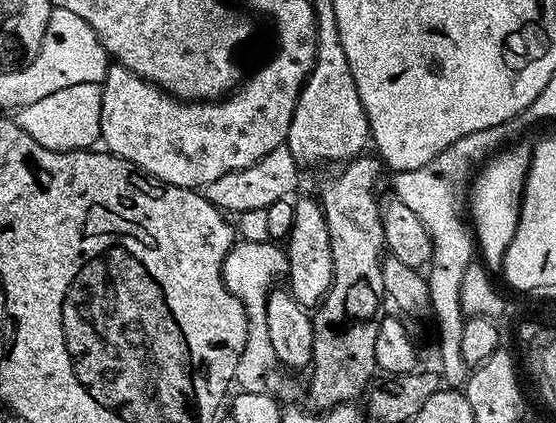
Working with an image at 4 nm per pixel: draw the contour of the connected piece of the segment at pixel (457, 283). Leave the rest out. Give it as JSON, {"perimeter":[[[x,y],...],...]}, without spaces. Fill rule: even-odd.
{"perimeter":[[[508,122],[489,126],[485,130],[473,130],[473,134],[457,138],[453,146],[445,146],[445,150],[437,154],[437,158],[429,158],[425,166],[392,175],[390,191],[401,198],[401,202],[405,202],[405,206],[409,206],[409,210],[413,210],[417,218],[421,218],[421,226],[425,226],[431,239],[431,263],[425,272],[431,303],[429,312],[430,315],[435,315],[435,320],[439,323],[439,364],[443,367],[442,379],[456,390],[466,385],[469,375],[469,365],[465,358],[461,358],[461,330],[465,319],[461,308],[461,280],[466,268],[477,256],[476,239],[465,215],[465,200],[459,195],[462,192],[464,195],[476,169],[486,164],[491,156],[516,135],[515,126]]]}

